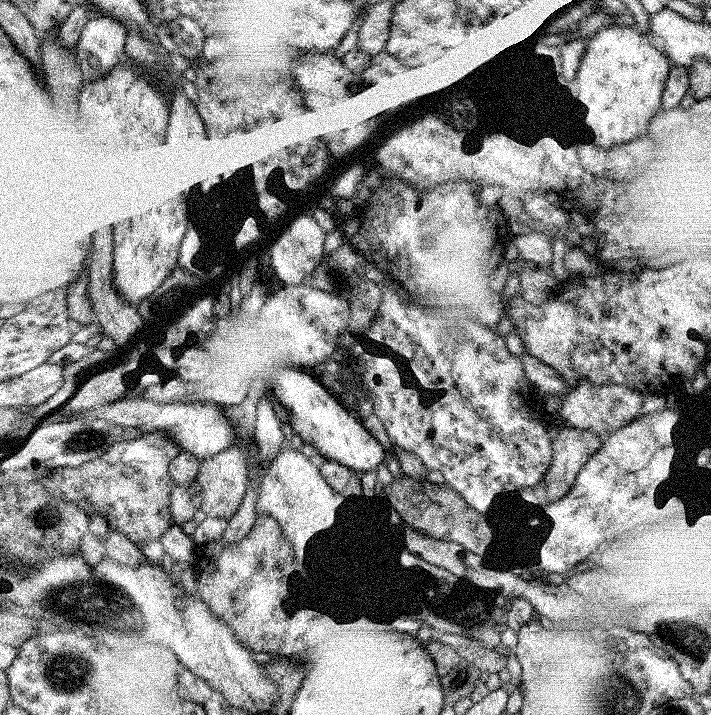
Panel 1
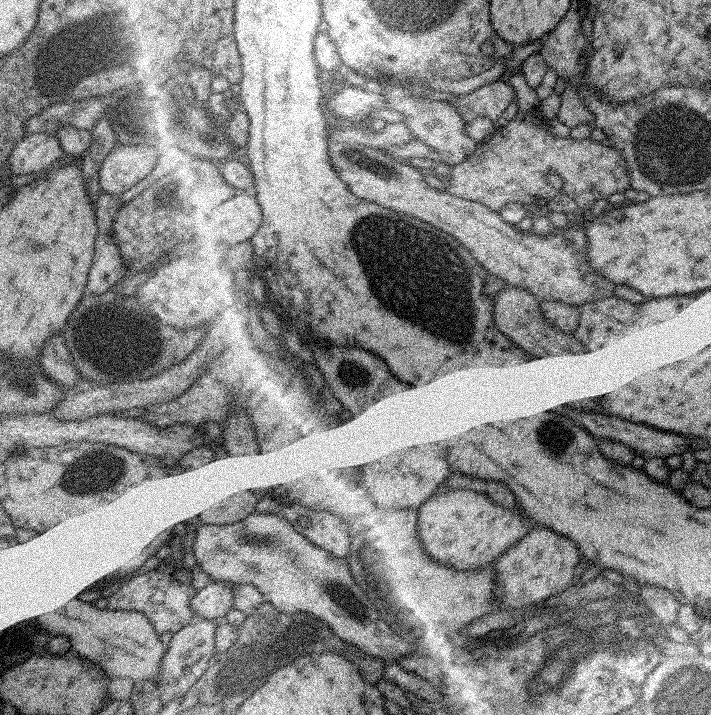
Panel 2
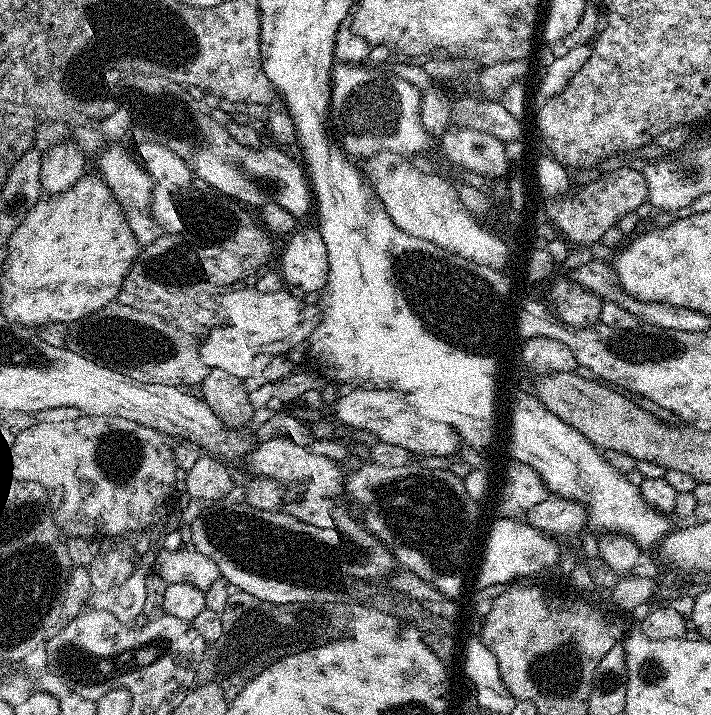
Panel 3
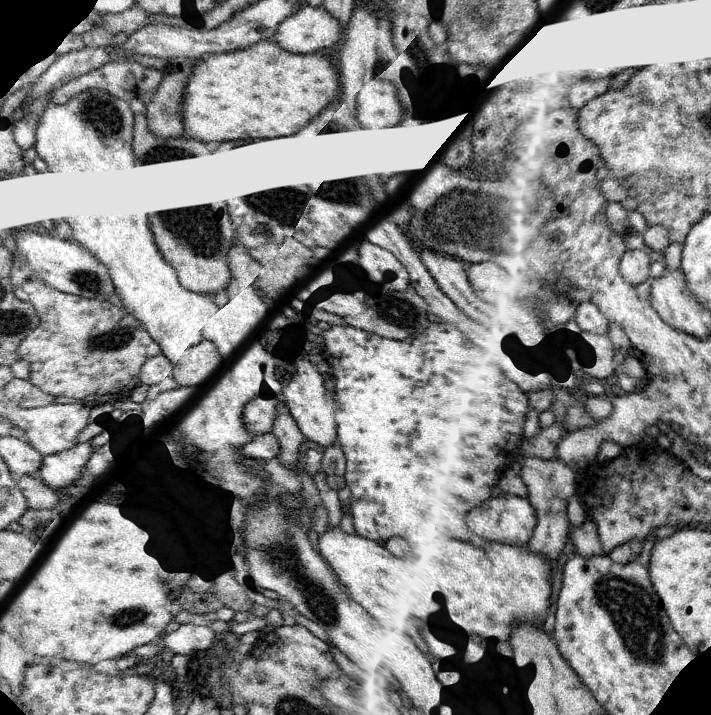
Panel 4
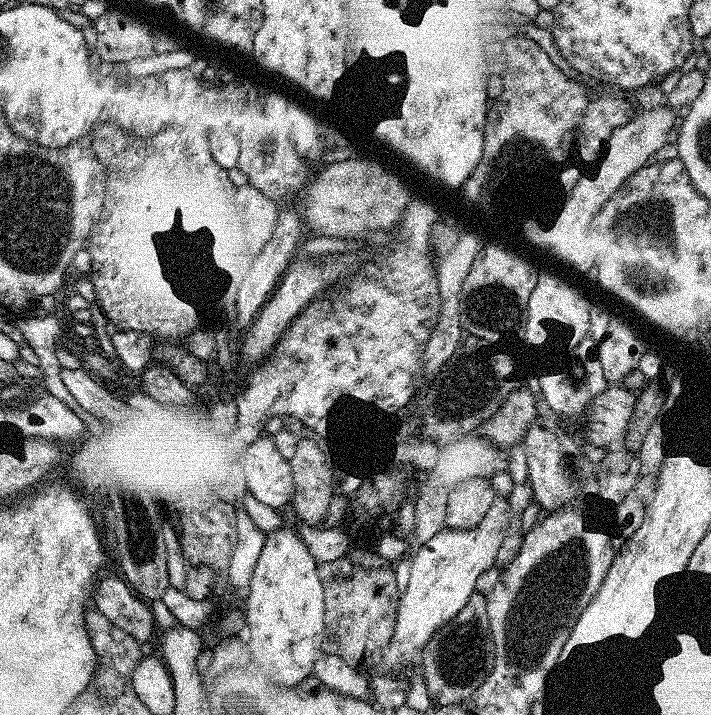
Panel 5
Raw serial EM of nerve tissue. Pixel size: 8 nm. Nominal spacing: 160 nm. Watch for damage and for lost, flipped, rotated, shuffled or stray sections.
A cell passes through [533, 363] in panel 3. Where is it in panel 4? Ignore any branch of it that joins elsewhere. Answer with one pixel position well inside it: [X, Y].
[512, 519]

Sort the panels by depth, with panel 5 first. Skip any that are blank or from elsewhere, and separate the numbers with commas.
5, 2, 3, 4, 1

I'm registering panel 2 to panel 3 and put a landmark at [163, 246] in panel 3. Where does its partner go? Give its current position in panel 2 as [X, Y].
[138, 197]

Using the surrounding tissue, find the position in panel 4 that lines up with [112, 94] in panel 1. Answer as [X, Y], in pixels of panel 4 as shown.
[323, 62]

